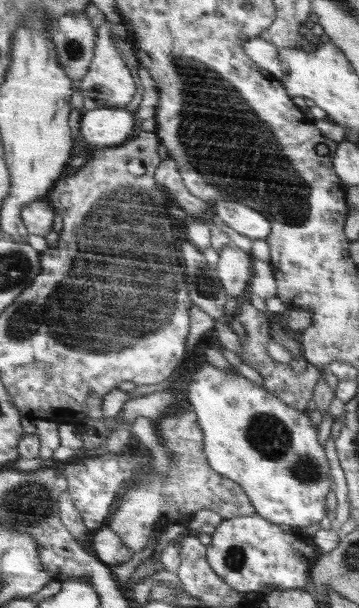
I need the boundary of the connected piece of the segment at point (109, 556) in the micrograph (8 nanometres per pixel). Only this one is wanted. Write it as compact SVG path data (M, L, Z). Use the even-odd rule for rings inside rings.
M109 526L91 535L91 552L105 565L114 567L132 560L134 553L121 541L121 537Z

